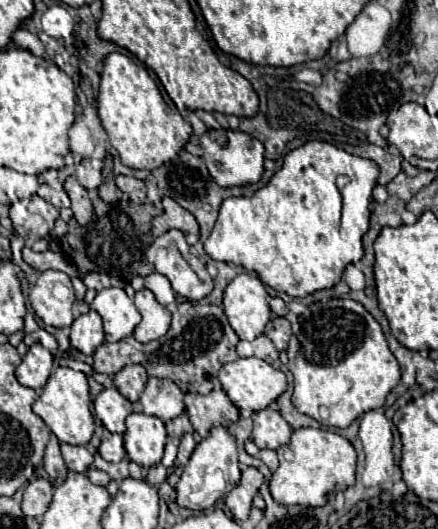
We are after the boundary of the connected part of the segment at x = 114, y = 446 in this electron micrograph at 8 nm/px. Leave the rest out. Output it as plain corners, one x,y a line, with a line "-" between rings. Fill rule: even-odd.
106,432
102,436
102,444
100,444
98,452
108,462
120,462
120,460
124,460
126,452
124,452
124,446
122,446
122,436

